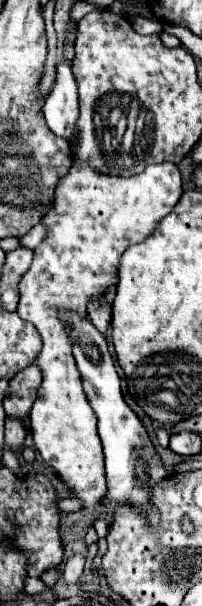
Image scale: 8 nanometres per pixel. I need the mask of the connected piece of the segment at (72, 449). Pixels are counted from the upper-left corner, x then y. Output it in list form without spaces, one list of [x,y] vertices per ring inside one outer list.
[[[75,161],[57,185],[53,207],[41,219],[47,233],[35,249],[31,269],[19,281],[21,299],[17,315],[31,321],[43,339],[43,349],[33,361],[43,373],[43,383],[29,413],[29,429],[41,457],[85,503],[87,517],[73,527],[73,533],[89,529],[95,513],[93,507],[105,497],[107,485],[97,417],[81,387],[81,377],[71,355],[71,341],[63,323],[57,319],[57,309],[71,309],[87,315],[87,301],[117,285],[123,251],[127,251],[129,245],[145,241],[161,219],[173,211],[181,193],[181,175],[175,163],[149,165],[143,173],[121,179],[97,175],[87,163]]]

